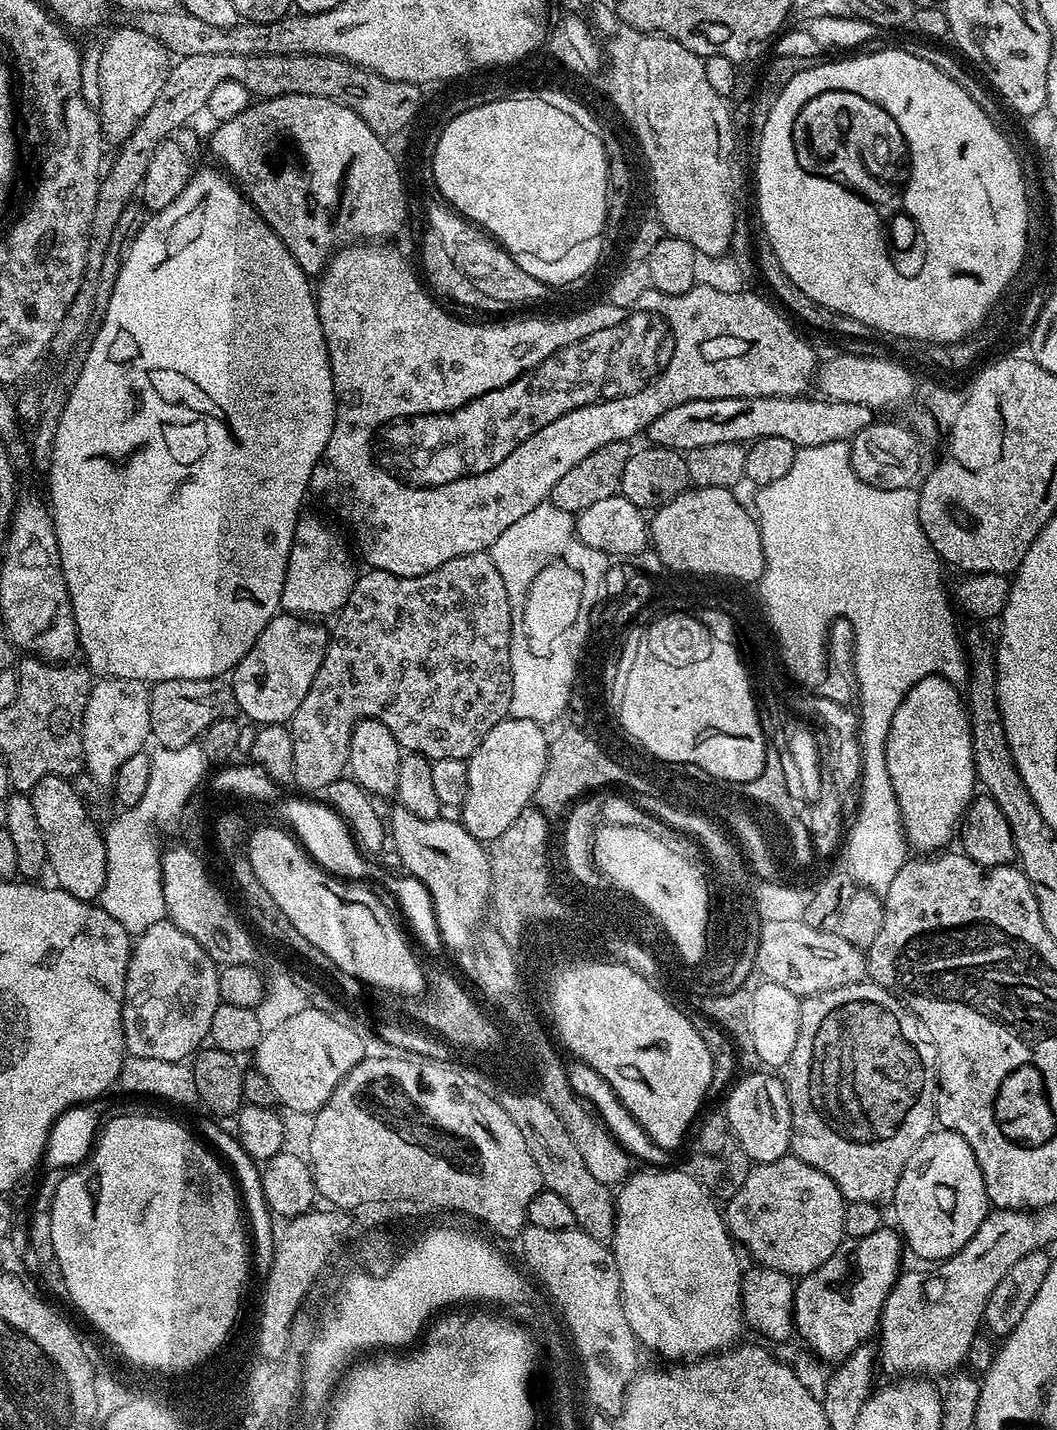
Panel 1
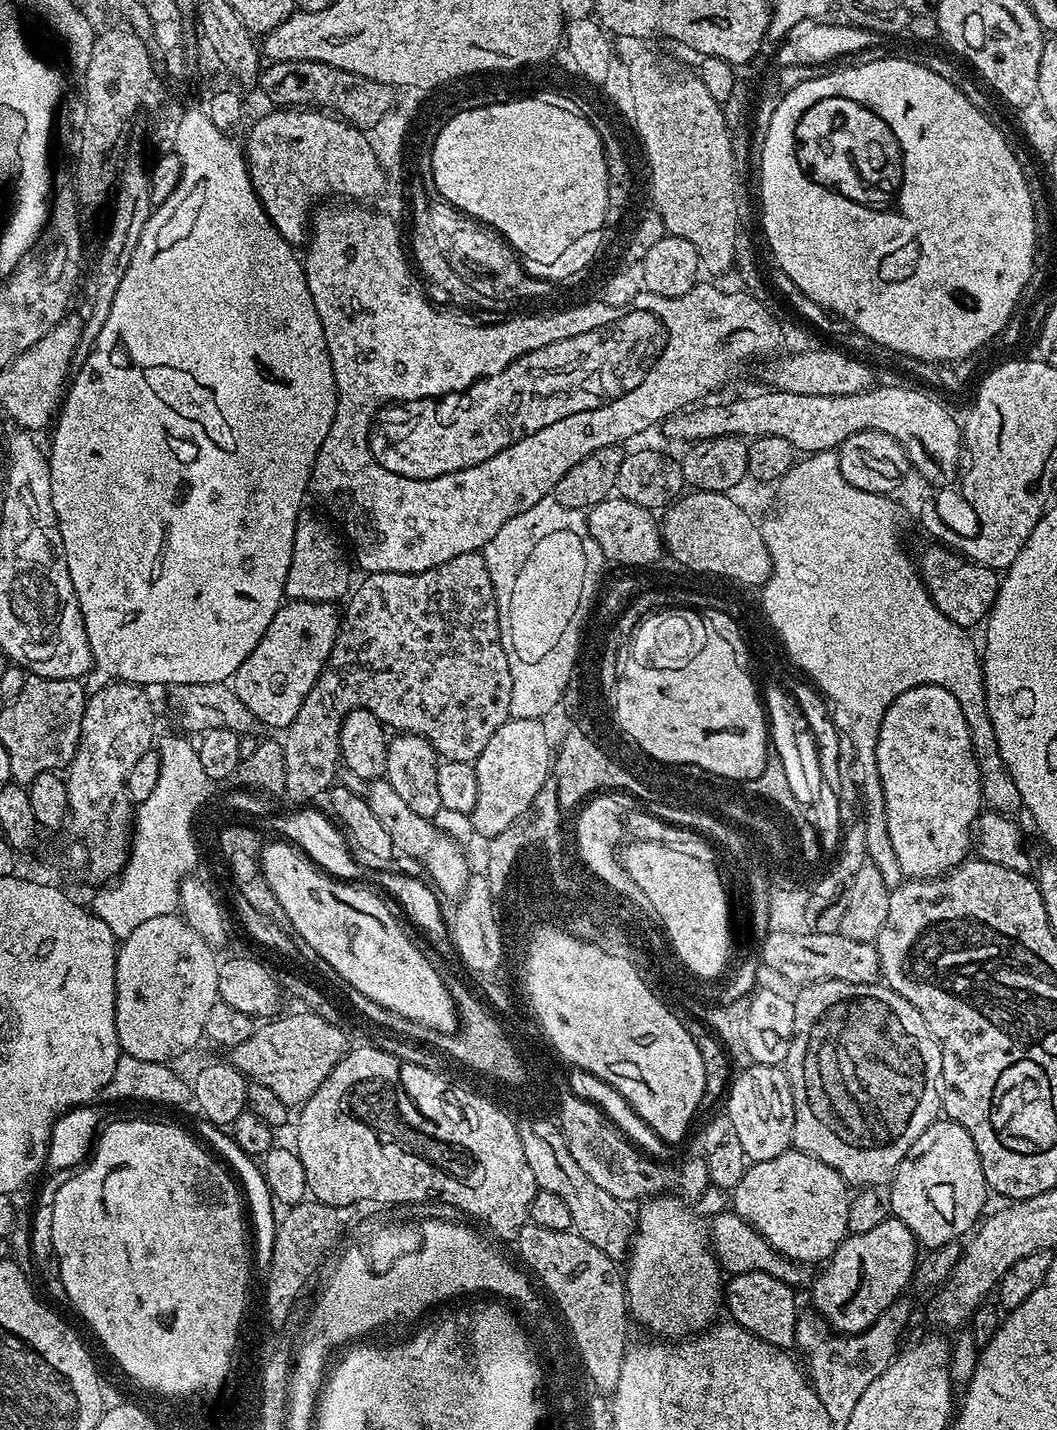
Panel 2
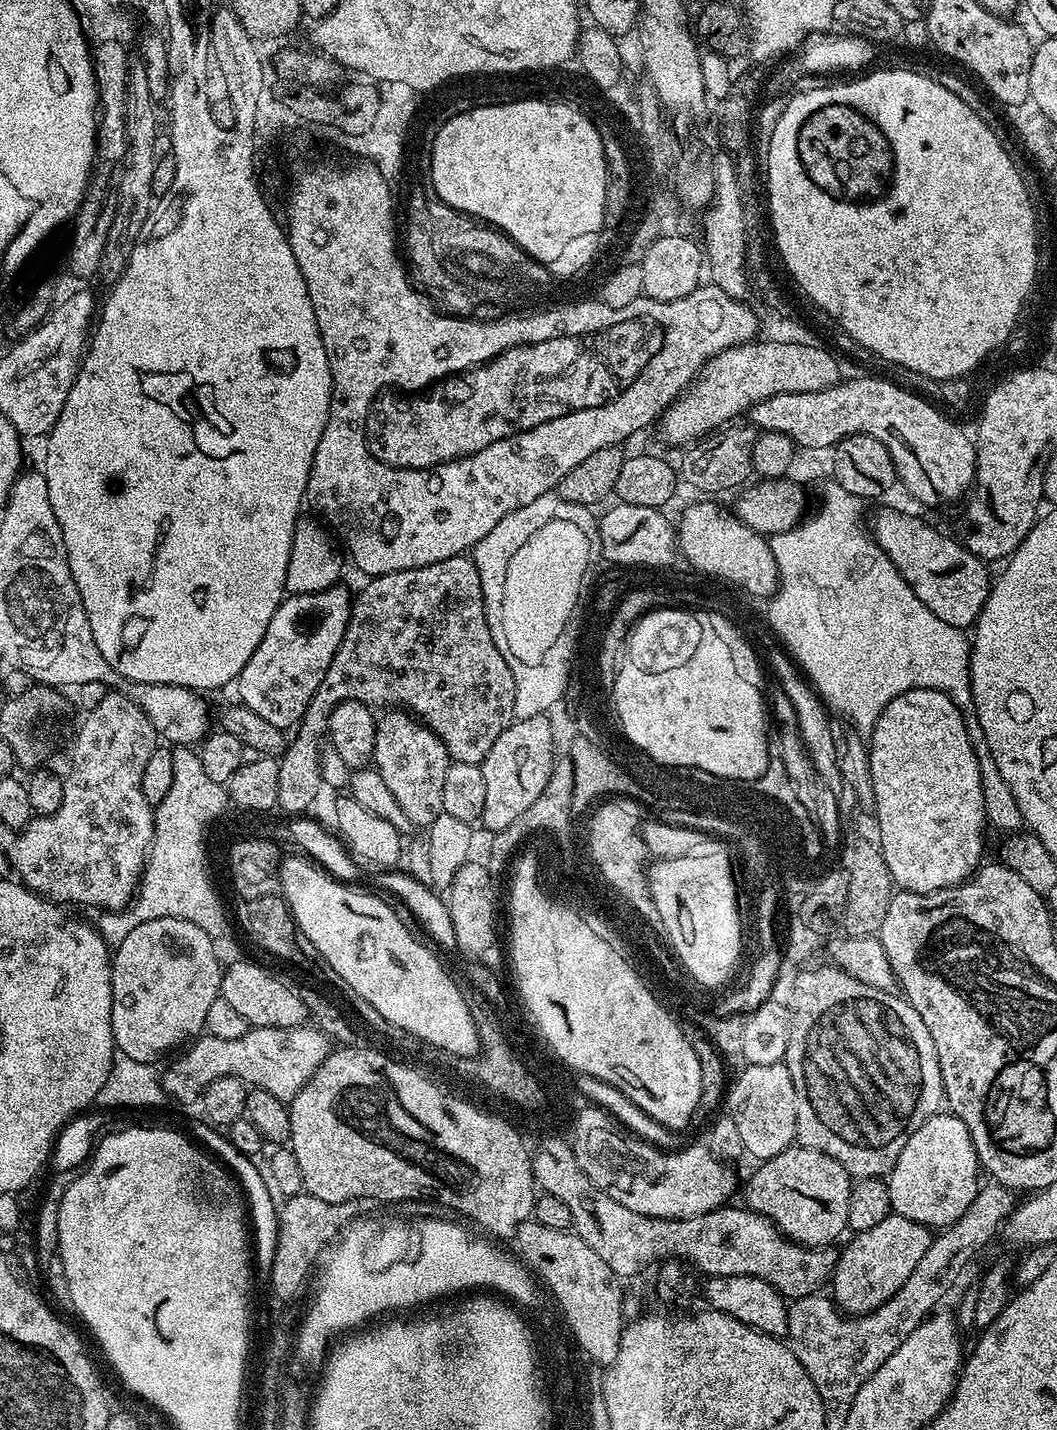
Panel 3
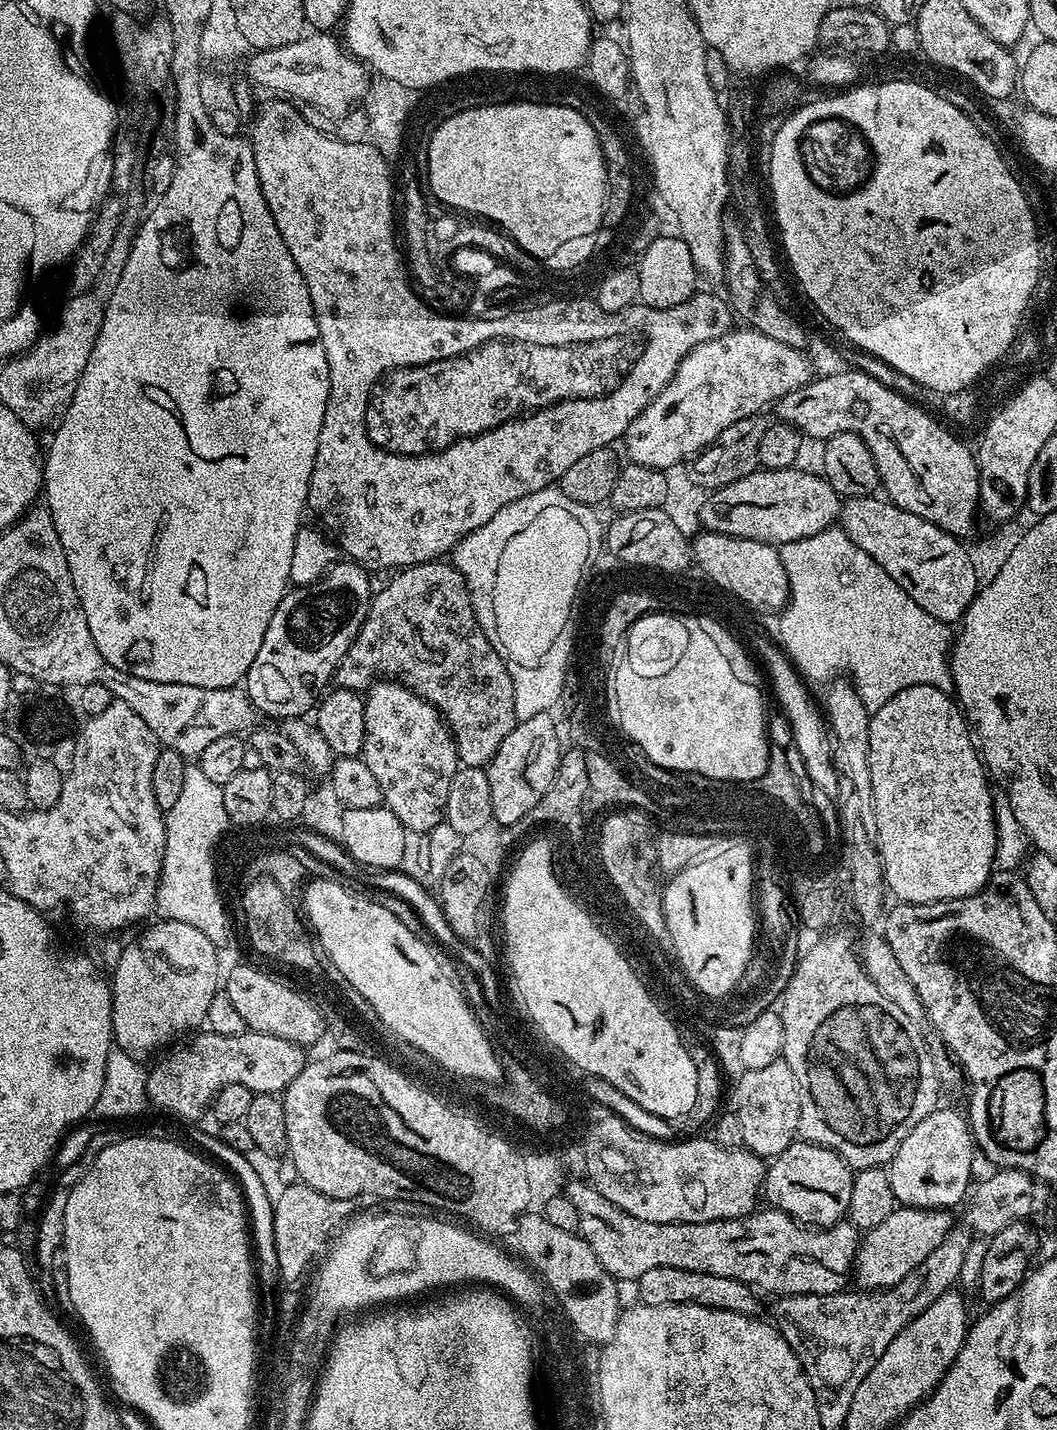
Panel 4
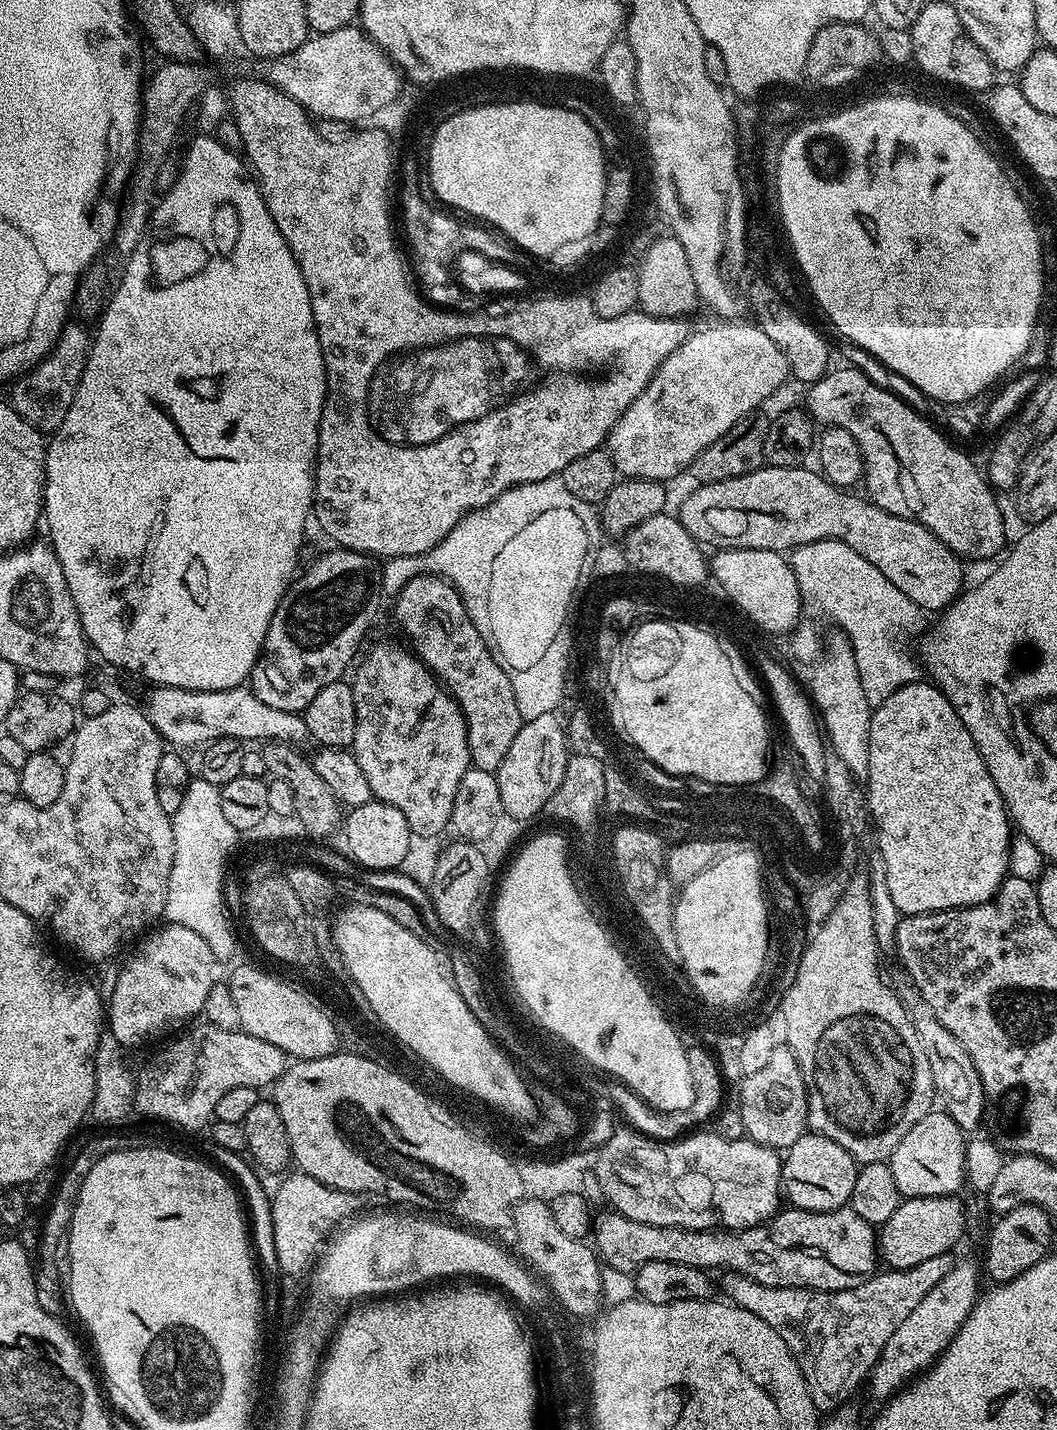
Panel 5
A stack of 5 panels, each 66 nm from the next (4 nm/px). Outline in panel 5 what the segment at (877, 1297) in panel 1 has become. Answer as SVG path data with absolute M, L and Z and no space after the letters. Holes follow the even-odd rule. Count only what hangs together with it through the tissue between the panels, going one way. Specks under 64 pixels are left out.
M955 1195L951 1196L910 1196L901 1199L898 1210L894 1210L891 1218L886 1218L884 1224L878 1228L878 1256L881 1261L884 1260L889 1269L909 1268L918 1266L918 1262L926 1262L926 1258L938 1258L947 1256L953 1250L956 1243L963 1241L966 1236L966 1208L956 1201Z

